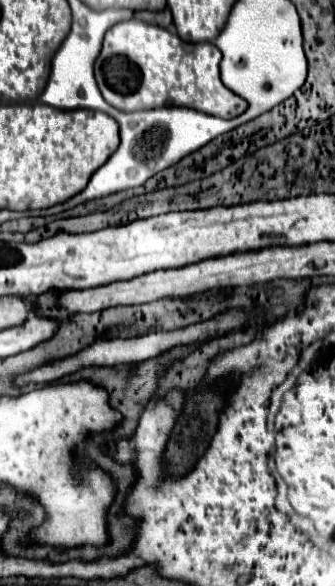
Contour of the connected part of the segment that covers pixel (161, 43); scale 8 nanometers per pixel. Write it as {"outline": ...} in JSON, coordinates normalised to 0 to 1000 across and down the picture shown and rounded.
{"outline":[[[385,32],[337,43],[284,104],[284,135],[307,169],[361,189],[540,179],[696,203],[737,186],[737,172],[684,155],[654,135],[660,87],[636,73],[552,73],[487,46]]]}

